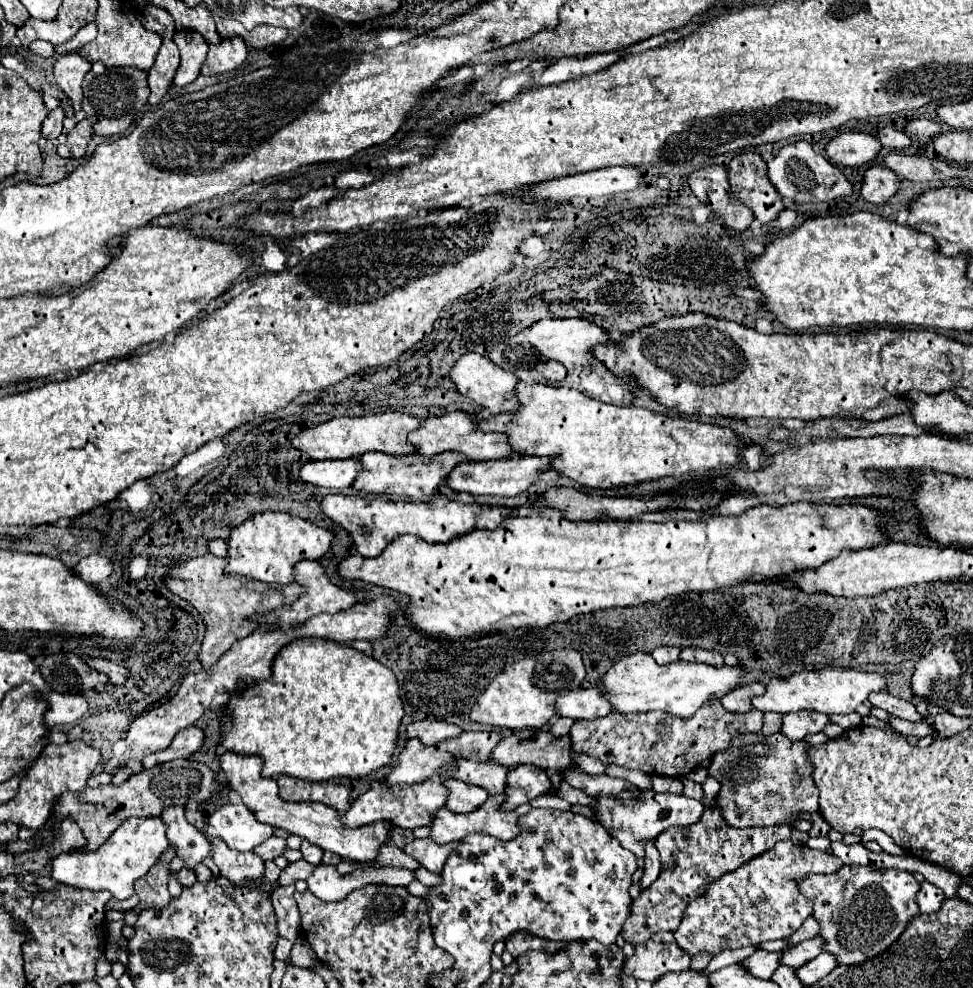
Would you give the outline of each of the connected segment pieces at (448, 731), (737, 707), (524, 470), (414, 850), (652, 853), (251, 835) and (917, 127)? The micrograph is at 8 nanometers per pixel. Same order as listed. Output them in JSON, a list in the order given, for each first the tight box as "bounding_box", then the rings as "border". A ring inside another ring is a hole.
[{"bounding_box":[407,721,463,745],"border":[[[415,721],[407,725],[407,735],[421,739],[425,745],[435,745],[445,739],[459,737],[461,733],[463,733],[461,727],[443,721]]]},{"bounding_box":[721,683,765,713],"border":[[[749,683],[749,685],[735,689],[729,695],[725,695],[721,699],[721,705],[731,713],[747,713],[747,711],[753,709],[751,699],[757,697],[757,695],[763,695],[763,691],[765,691],[763,683]]]},{"bounding_box":[447,457,551,497],"border":[[[515,457],[515,459],[495,459],[495,461],[483,461],[483,463],[461,463],[457,465],[449,479],[447,485],[453,491],[465,491],[473,495],[503,495],[503,497],[515,497],[523,493],[531,483],[539,479],[543,471],[551,467],[551,459],[543,457]]]},{"bounding_box":[403,837,459,873],"border":[[[427,837],[427,839],[413,839],[403,851],[413,859],[417,859],[431,873],[439,873],[443,871],[443,863],[447,861],[447,855],[451,855],[451,849],[455,849],[457,845],[459,843],[439,845]]]},{"bounding_box":[641,841,661,889],"border":[[[649,841],[645,847],[645,873],[641,877],[641,889],[649,887],[661,871],[661,863],[659,863],[659,851],[655,847],[655,841]]]},{"bounding_box":[207,803,275,851],"border":[[[227,803],[209,815],[207,837],[223,839],[235,851],[253,851],[275,833],[275,827],[259,823],[243,803]]]},{"bounding_box":[905,119,941,137],"border":[[[915,119],[907,123],[905,127],[907,135],[917,135],[917,137],[935,137],[941,133],[941,125],[931,119]]]}]

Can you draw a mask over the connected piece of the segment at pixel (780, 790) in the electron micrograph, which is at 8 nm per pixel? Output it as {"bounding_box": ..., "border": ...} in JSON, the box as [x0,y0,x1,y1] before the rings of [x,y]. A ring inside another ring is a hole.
{"bounding_box":[709,733,817,827],"border":[[[747,733],[735,737],[727,751],[713,755],[713,761],[709,765],[709,775],[721,783],[717,805],[725,821],[733,827],[755,827],[755,825],[763,827],[777,823],[793,823],[795,821],[795,817],[791,817],[793,811],[807,811],[807,813],[817,811],[817,789],[811,779],[813,767],[807,755],[809,747],[811,745],[807,741],[791,741],[781,733],[775,733],[771,737],[761,733]]]}

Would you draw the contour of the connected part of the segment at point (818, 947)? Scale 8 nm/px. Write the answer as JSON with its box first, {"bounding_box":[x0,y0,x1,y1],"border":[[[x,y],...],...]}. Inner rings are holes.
{"bounding_box":[781,937,825,969],"border":[[[813,937],[813,939],[809,939],[809,941],[797,943],[797,945],[793,945],[791,949],[783,951],[781,963],[797,969],[797,967],[801,967],[803,963],[807,963],[809,959],[815,959],[815,955],[821,955],[823,951],[825,951],[825,949],[823,949],[823,939],[821,939],[821,937]]]}

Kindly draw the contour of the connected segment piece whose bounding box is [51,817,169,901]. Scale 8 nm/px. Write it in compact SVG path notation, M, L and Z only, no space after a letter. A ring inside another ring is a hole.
M129 817L99 849L61 853L59 857L55 857L51 863L51 877L59 883L73 885L79 889L107 889L115 899L123 901L133 895L133 883L141 879L159 861L167 847L169 843L165 837L165 823L161 817Z

